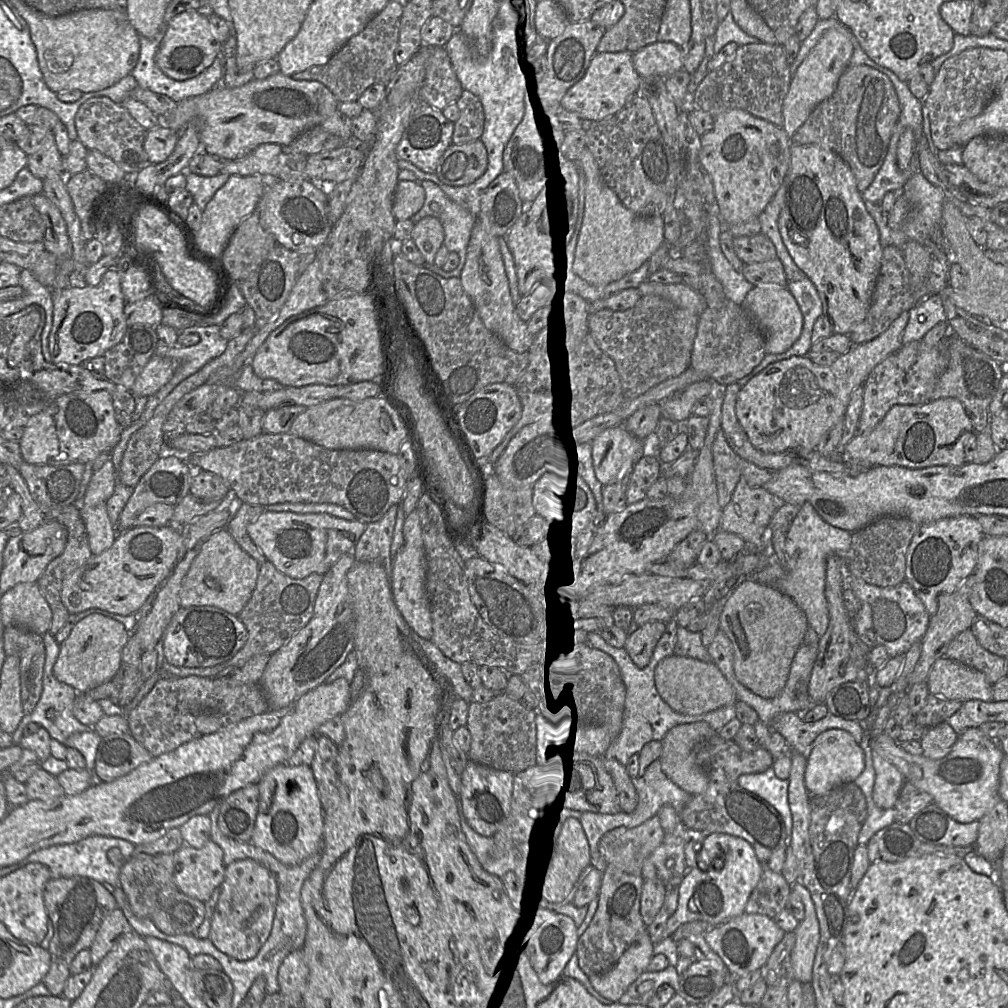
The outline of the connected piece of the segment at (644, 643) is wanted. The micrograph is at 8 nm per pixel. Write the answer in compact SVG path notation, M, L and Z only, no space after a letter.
M654 621L640 626L637 631L628 635L624 648L639 668L649 665L666 628L665 622Z

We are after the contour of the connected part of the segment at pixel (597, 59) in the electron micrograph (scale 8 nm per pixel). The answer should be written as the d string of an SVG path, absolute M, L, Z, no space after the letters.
M598 52L592 59L585 76L567 92L564 98L564 105L569 109L578 112L581 117L588 122L605 119L619 112L636 94L641 78L642 77L638 74L633 65L633 52Z

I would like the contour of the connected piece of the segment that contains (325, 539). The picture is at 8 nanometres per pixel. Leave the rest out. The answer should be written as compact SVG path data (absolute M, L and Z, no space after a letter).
M264 511L247 525L247 533L279 572L303 579L312 573L324 575L343 554L352 553L365 528L362 521L345 520L328 513Z

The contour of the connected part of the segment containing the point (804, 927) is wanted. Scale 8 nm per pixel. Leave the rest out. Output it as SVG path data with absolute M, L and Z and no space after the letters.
M796 881L791 891L799 895L804 905L804 918L794 930L796 942L791 952L795 980L811 983L815 954L820 938L819 921L808 889Z

